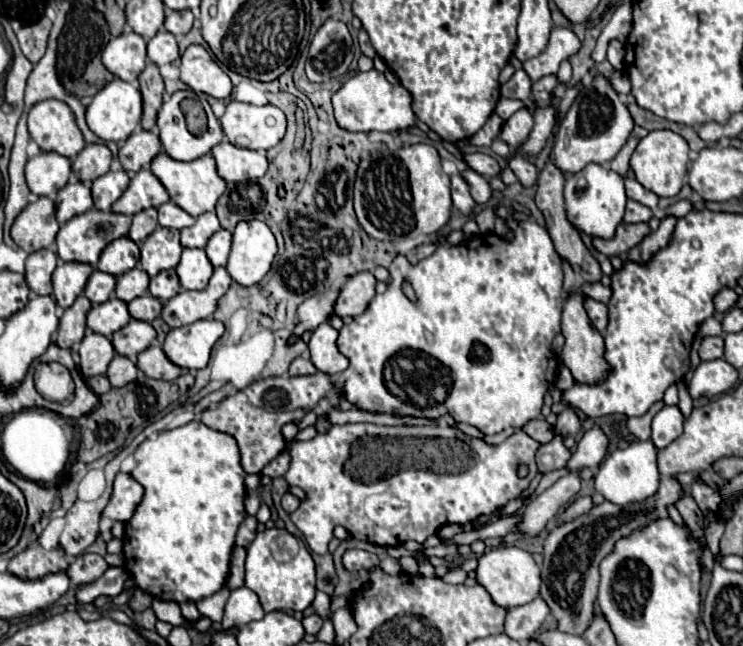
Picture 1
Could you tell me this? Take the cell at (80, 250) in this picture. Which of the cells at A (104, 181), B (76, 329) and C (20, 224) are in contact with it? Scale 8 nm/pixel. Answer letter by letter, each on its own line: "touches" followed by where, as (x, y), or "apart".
A: touches (102, 209)
B: apart
C: touches (56, 236)

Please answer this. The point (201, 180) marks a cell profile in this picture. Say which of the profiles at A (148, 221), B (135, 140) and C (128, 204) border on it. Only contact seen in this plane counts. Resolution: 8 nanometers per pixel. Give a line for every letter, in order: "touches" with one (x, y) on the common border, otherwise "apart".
A: apart
B: touches (154, 158)
C: touches (160, 182)

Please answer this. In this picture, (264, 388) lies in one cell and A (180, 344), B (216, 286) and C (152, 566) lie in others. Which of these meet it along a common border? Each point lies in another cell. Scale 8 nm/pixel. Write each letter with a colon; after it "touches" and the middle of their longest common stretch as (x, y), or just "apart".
A: apart
B: apart
C: touches (234, 441)

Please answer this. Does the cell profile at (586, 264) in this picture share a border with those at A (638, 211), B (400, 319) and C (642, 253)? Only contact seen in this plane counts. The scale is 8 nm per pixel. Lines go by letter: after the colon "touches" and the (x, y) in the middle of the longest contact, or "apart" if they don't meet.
A: apart
B: touches (552, 242)
C: apart

